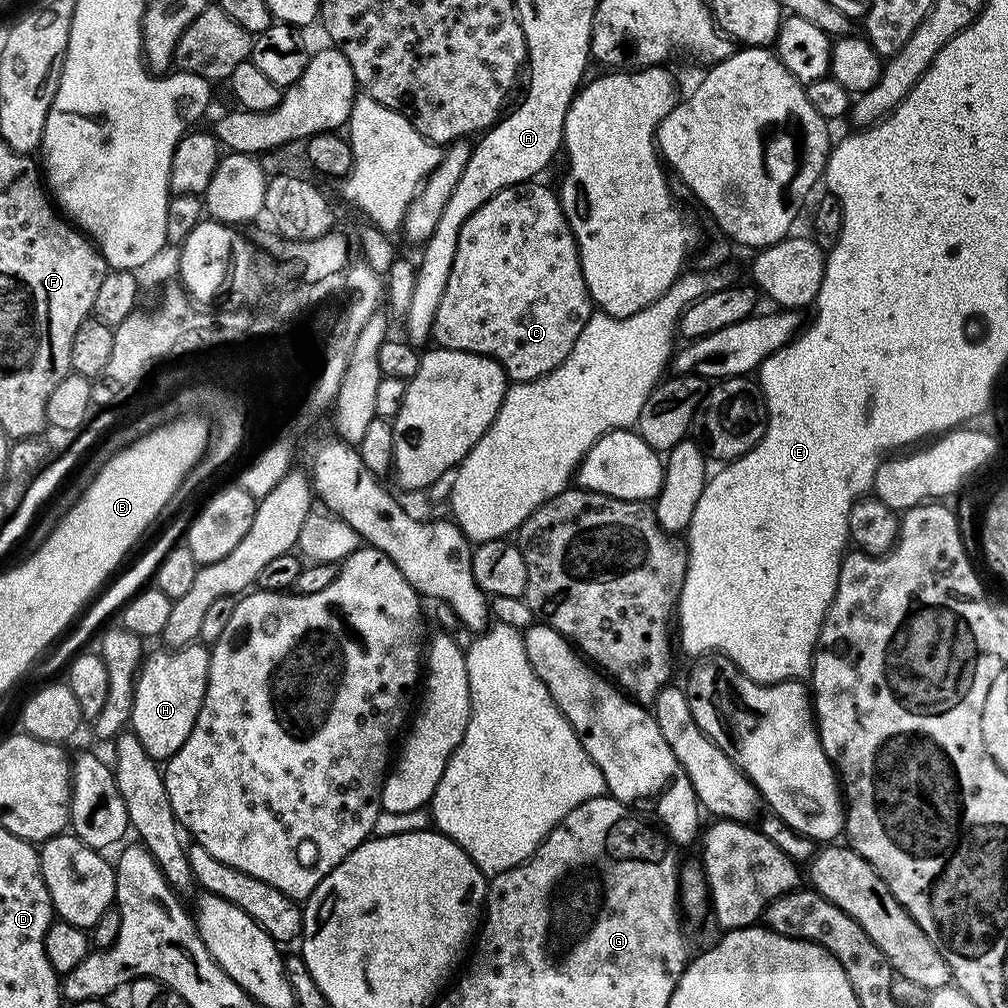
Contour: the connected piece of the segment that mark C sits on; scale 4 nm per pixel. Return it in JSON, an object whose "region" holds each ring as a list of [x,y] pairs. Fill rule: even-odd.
{"region":[[[529,182],[526,184],[515,184],[512,188],[503,188],[494,198],[490,198],[462,226],[458,234],[458,246],[454,250],[454,266],[450,266],[450,282],[446,282],[446,290],[442,290],[442,302],[438,302],[438,314],[434,314],[434,326],[432,327],[432,340],[441,348],[450,350],[462,350],[463,352],[473,352],[489,356],[491,360],[496,360],[504,368],[509,381],[521,384],[542,378],[550,374],[574,350],[574,342],[578,342],[578,334],[582,334],[582,326],[592,317],[594,305],[592,296],[588,293],[586,282],[582,278],[582,266],[580,265],[580,255],[574,234],[564,217],[564,211],[560,205],[560,197],[555,191],[552,192],[540,182]]]}

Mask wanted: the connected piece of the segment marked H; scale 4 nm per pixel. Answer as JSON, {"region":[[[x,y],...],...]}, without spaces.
{"region":[[[201,643],[188,644],[184,648],[166,649],[152,654],[149,653],[141,663],[137,672],[134,709],[134,733],[141,740],[146,752],[155,761],[162,762],[173,756],[181,748],[183,742],[189,737],[197,720],[198,710],[204,701],[205,686],[208,684],[209,649]]]}

